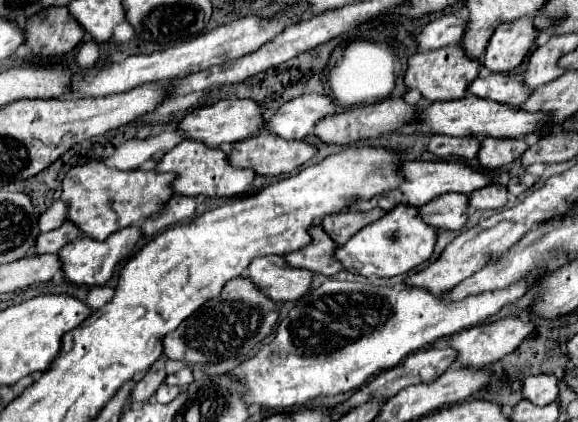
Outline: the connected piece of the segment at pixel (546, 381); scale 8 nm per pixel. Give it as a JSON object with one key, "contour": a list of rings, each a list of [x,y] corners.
{"contour":[[[535,375],[535,377],[527,377],[523,381],[523,397],[529,399],[533,405],[549,405],[553,401],[557,401],[557,379],[553,375]]]}

